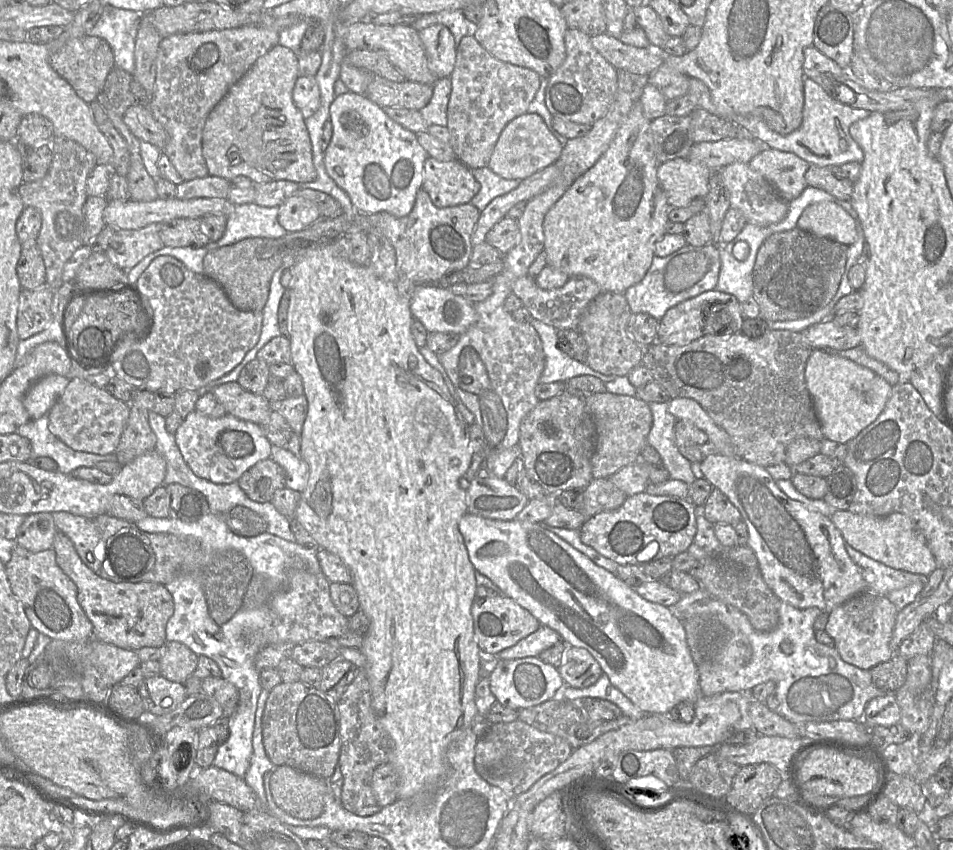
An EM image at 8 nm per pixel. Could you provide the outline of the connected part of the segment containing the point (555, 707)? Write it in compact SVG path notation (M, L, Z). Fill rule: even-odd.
M550 699L530 708L519 710L518 720L533 726L536 729L554 734L564 739L567 743L569 743L572 749L577 749L586 745L594 741L600 735L611 730L616 730L621 726L632 722L632 720L624 714L622 714L619 718L609 721L592 721L590 719L584 719L580 713L580 709L575 707L572 704L572 701L554 699Z

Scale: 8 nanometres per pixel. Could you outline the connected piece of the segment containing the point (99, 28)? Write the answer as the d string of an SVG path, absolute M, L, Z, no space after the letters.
M104 4L99 19L87 33L106 40L113 51L115 66L132 74L135 40L143 14Z

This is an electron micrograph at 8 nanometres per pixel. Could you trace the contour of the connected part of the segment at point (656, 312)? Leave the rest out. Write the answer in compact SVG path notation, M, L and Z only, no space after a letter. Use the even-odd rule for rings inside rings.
M709 243L696 247L686 244L666 257L655 255L642 281L629 287L624 292L624 296L632 313L647 313L660 321L670 308L706 291L716 289L720 267L719 245Z

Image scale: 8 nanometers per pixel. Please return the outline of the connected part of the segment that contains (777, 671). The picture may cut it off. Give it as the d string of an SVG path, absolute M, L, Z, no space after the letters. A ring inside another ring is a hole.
M703 588L682 595L678 602L668 608L681 621L695 616L714 616L733 633L742 632L752 646L750 660L739 668L727 669L712 665L702 658L702 663L697 668L703 696L750 691L754 686L772 680L776 684L775 695L779 701L775 711L777 714L792 723L821 723L837 720L861 721L868 702L887 694L873 684L870 670L846 663L834 646L821 644L816 640L813 625L822 612L819 608L799 609L782 601L779 623L769 632L755 630L745 614L712 597ZM785 639L790 640L793 645L793 652L790 654L780 649L780 643Z

